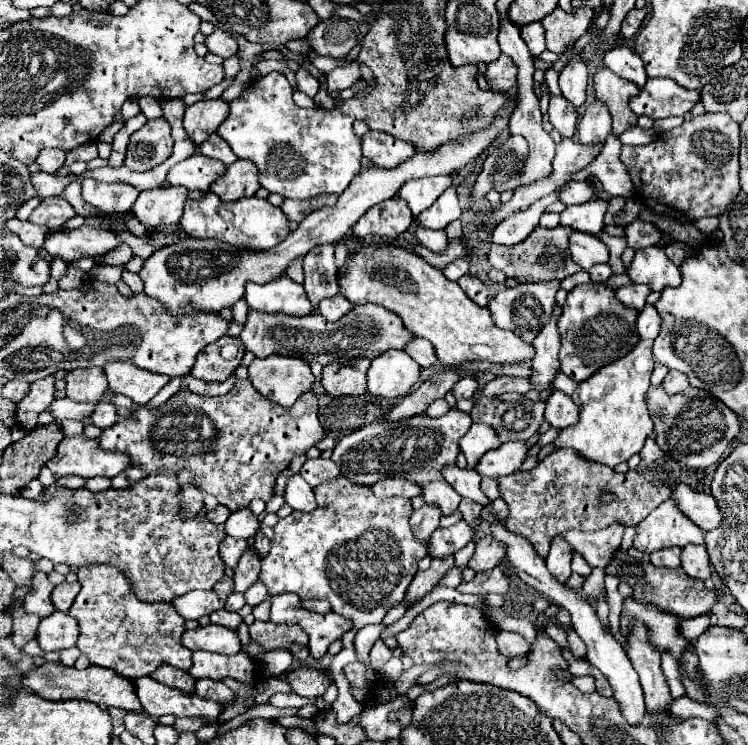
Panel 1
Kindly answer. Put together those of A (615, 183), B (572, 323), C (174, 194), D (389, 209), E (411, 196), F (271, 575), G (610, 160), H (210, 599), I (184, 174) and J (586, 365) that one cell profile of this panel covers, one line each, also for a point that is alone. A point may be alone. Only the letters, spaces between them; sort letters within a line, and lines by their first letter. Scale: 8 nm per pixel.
A G
B J
C
D
E
F
H
I

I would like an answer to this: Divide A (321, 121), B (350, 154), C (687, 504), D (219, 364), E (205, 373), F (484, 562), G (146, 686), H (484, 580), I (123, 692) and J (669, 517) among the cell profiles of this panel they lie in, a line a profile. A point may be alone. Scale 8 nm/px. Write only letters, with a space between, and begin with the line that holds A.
A B
C
D E
F
G
H
I
J

